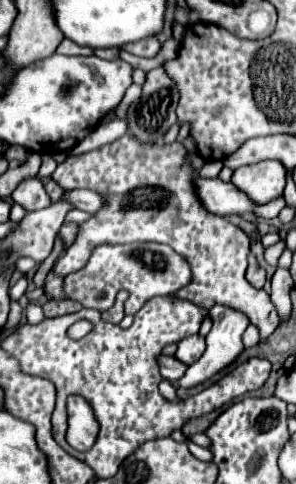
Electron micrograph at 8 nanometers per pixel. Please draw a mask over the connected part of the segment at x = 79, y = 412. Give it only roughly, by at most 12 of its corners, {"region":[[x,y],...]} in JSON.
{"region":[[70,394],[68,444],[90,450],[100,432],[92,406]]}

